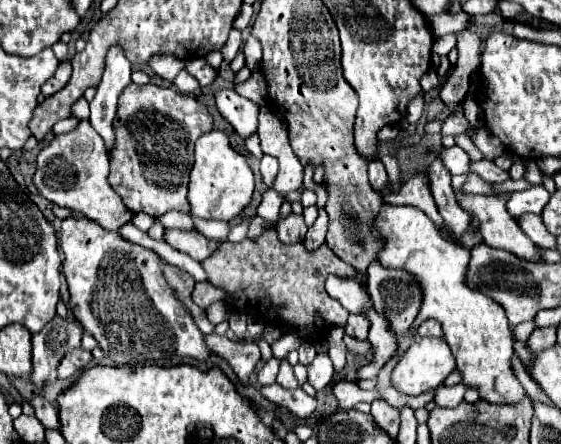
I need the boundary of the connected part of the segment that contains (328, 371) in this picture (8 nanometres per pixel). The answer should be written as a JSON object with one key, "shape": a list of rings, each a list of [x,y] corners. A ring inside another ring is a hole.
{"shape":[[[319,352],[315,360],[309,364],[309,382],[315,390],[325,388],[333,376],[333,362],[327,352]]]}

